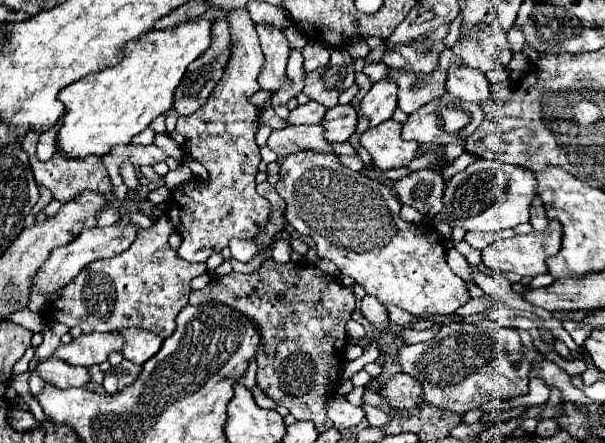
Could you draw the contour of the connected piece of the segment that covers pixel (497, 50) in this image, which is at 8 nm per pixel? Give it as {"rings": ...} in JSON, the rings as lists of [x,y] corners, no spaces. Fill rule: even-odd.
{"rings":[[[499,23],[469,31],[453,45],[453,53],[457,53],[467,67],[483,73],[505,67],[511,61],[507,33],[499,27]]]}

